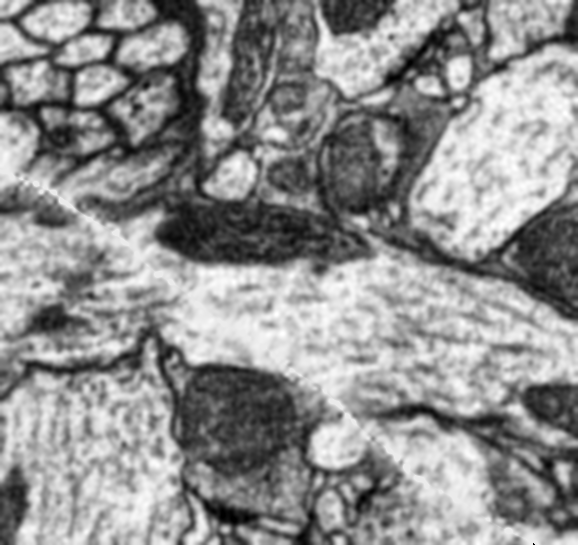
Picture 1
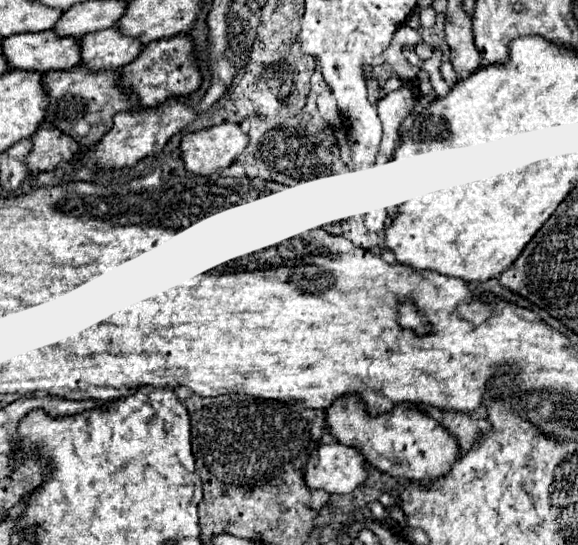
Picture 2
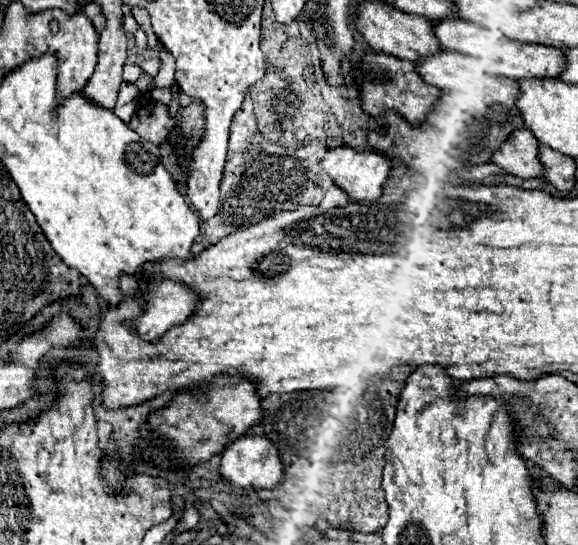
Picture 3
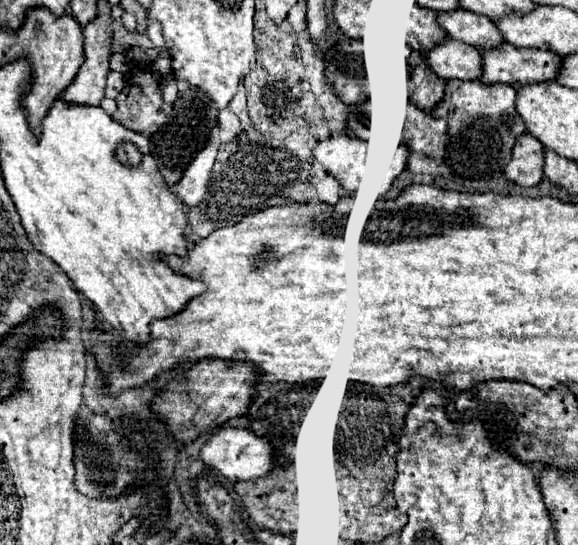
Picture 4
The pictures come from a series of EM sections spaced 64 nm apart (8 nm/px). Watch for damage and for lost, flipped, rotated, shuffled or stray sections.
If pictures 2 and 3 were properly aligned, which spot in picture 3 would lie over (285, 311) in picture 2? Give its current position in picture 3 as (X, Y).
(296, 298)

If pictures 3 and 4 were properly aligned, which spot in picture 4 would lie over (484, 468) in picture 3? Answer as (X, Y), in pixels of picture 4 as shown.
(498, 477)

